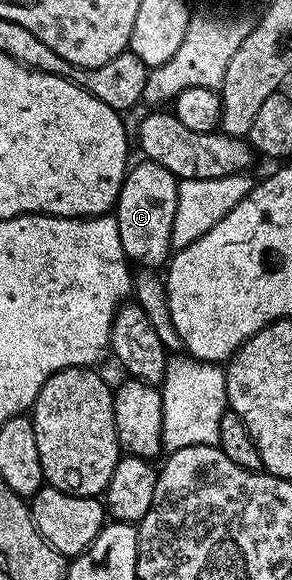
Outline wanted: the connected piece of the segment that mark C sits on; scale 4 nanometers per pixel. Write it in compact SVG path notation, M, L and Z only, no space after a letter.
M140 160L124 175L114 217L122 240L124 257L140 268L160 268L173 253L171 225L178 209L179 181L162 164Z

